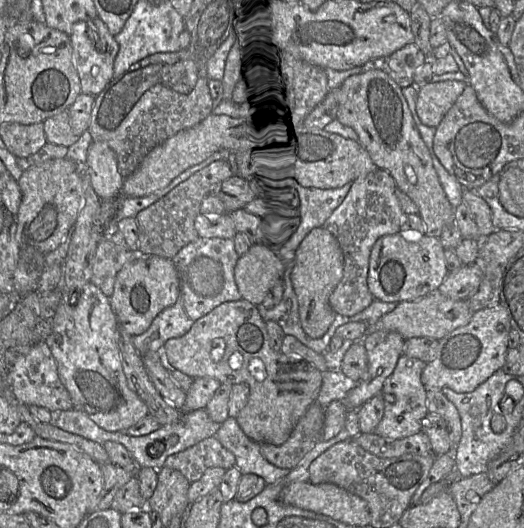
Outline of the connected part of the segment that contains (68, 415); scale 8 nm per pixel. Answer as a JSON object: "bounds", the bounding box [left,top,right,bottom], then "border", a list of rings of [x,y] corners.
{"bounds":[53,408,120,444],"border":[[[76,408],[55,413],[53,423],[64,431],[80,435],[100,444],[106,441],[120,442],[120,440],[108,437],[110,431],[98,426],[85,412]]]}

